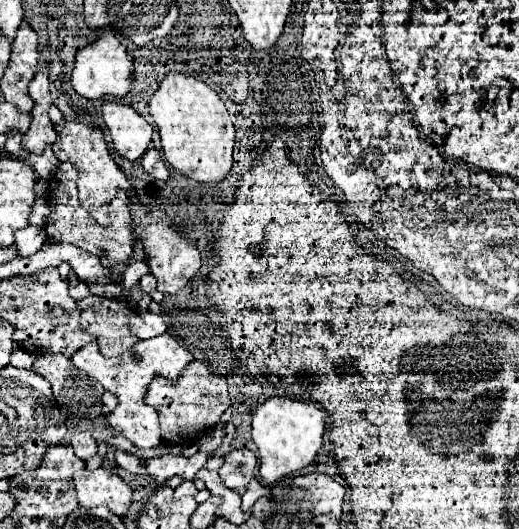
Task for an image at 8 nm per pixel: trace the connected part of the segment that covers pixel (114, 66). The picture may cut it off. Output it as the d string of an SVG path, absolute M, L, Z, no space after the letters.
M105 32L97 42L77 52L71 82L73 82L73 88L85 98L111 96L121 100L131 90L131 84L133 84L133 60L127 48L119 42L119 38L113 32Z

